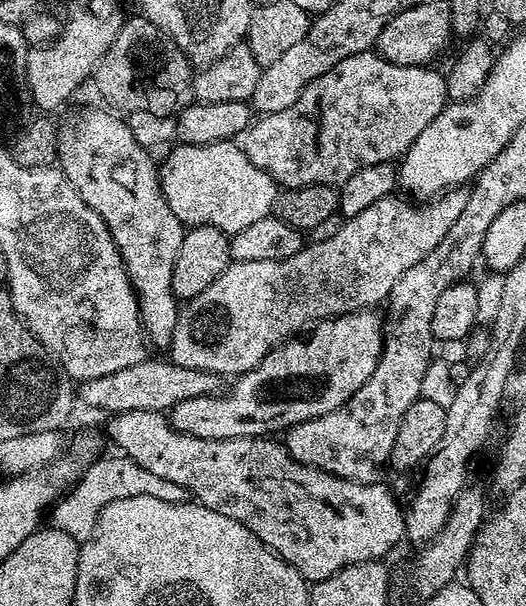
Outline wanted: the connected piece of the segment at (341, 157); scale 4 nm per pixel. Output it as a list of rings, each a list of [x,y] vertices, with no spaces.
[[[375,50],[354,53],[354,57],[338,61],[334,69],[310,81],[310,85],[302,89],[302,97],[298,97],[290,109],[260,115],[242,136],[246,157],[250,157],[258,169],[270,173],[270,177],[284,189],[313,187],[316,183],[336,187],[367,166],[399,160],[410,145],[414,145],[418,133],[422,133],[422,129],[426,129],[426,125],[430,125],[449,102],[447,78],[432,69],[428,65],[394,65]]]

